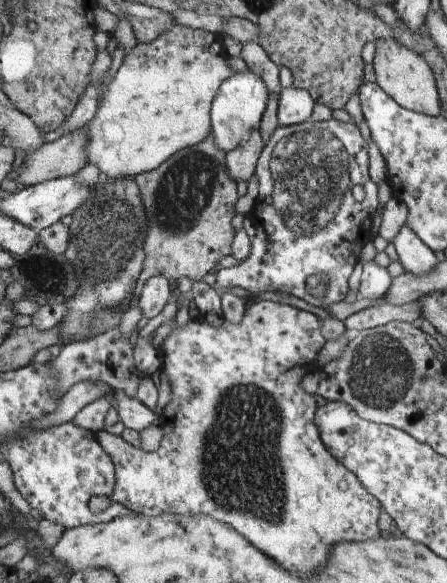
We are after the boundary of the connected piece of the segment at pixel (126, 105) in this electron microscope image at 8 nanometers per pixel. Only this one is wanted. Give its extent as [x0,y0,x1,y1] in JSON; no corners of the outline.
[87,24,231,178]

